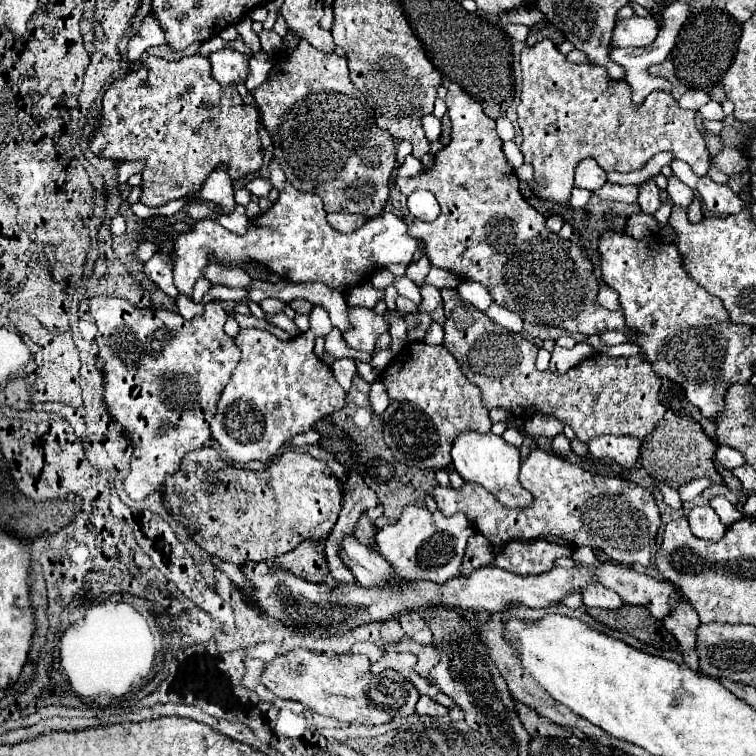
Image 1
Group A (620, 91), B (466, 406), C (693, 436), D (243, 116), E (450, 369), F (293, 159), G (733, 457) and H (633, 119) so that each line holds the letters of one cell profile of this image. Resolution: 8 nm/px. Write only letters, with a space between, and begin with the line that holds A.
A H
B E
C
D
F
G

